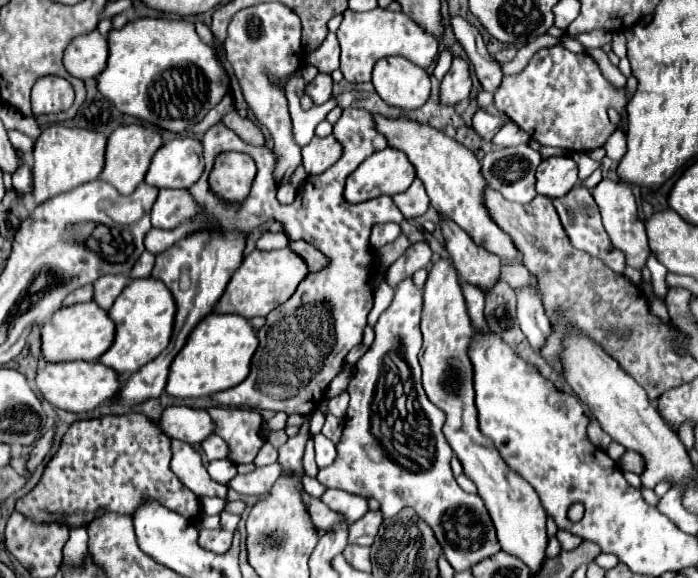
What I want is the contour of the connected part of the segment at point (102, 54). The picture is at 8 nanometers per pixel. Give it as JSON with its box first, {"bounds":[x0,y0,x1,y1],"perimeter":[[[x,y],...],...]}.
{"bounds":[64,32,108,80],"perimeter":[[[98,32],[78,36],[70,42],[64,54],[64,66],[68,74],[80,80],[96,78],[108,60],[108,40]]]}

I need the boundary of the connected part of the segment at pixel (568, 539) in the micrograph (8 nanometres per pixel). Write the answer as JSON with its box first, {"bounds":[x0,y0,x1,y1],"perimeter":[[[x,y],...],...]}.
{"bounds":[556,530,582,551],"perimeter":[[[558,530],[556,538],[558,538],[558,542],[560,542],[562,550],[565,551],[574,550],[574,548],[576,548],[576,546],[580,546],[580,542],[582,542],[582,538],[580,538],[580,536],[572,536],[572,532],[568,532],[568,530]]]}

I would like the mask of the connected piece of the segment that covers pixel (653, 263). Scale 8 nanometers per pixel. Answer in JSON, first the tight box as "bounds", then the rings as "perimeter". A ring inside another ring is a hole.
{"bounds":[646,250,668,296],"perimeter":[[[650,250],[650,254],[648,254],[646,266],[648,266],[650,272],[652,272],[652,286],[654,286],[654,292],[656,292],[658,296],[666,296],[666,292],[668,292],[668,288],[666,288],[666,274],[668,274],[668,270],[656,260],[656,256],[654,256],[652,250]]]}

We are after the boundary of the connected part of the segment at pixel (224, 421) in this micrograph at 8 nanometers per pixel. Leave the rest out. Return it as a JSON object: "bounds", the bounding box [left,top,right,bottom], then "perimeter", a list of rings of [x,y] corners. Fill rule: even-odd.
{"bounds":[208,408,264,464],"perimeter":[[[208,408],[212,420],[216,422],[216,434],[224,438],[230,446],[230,460],[234,464],[248,464],[256,458],[260,446],[264,444],[264,438],[260,436],[260,422],[262,416],[256,410],[250,408]]]}

